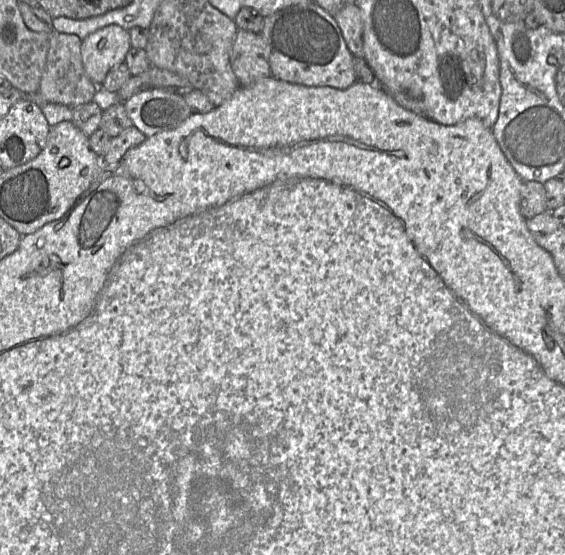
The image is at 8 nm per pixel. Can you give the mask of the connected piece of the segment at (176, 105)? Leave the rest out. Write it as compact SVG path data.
M162 88L141 91L123 103L133 126L146 137L176 128L192 114L184 96Z

